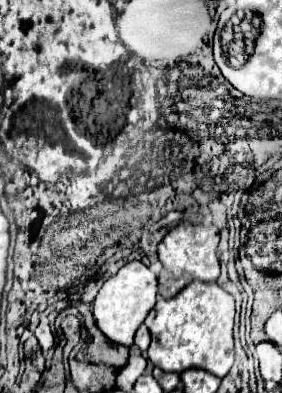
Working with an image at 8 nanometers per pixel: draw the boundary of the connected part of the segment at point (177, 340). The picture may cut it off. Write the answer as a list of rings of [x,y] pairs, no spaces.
[[[194,281],[172,299],[158,297],[144,323],[152,335],[148,359],[162,371],[182,373],[190,367],[198,367],[216,377],[228,375],[234,363],[234,297],[218,283]]]

